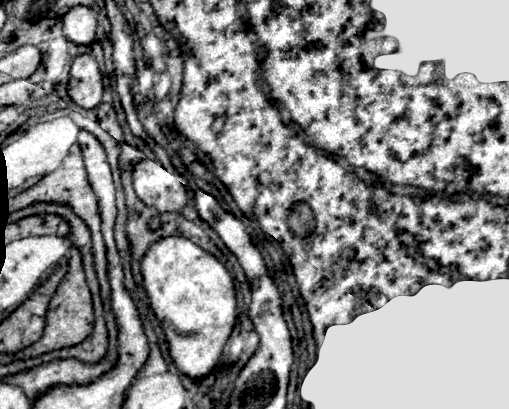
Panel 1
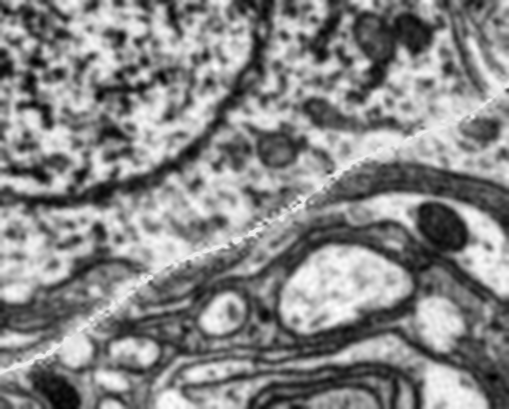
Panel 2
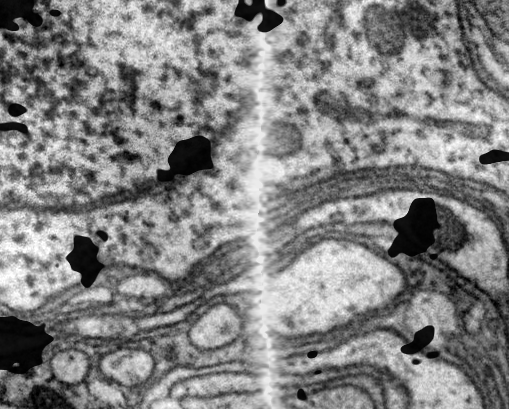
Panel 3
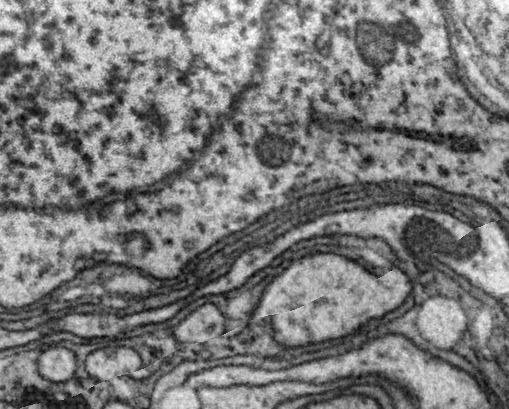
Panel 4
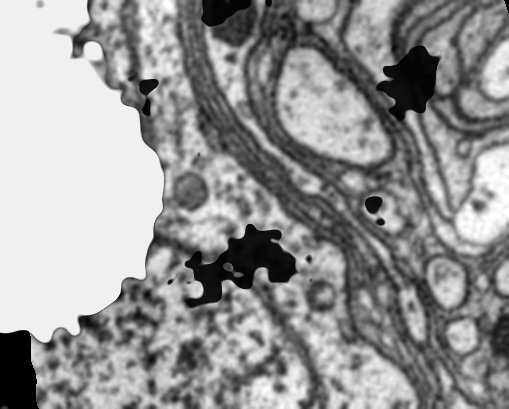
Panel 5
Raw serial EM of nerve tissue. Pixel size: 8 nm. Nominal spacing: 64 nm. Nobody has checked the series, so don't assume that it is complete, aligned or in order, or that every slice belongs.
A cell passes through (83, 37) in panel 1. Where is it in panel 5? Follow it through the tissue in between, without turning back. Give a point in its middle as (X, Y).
(462, 335)

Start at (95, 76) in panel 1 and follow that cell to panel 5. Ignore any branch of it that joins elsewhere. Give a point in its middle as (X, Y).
(446, 279)

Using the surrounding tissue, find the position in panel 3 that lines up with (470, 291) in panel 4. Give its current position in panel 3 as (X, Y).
(458, 288)

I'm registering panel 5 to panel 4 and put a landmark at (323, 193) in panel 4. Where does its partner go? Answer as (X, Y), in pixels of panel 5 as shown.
(215, 132)

